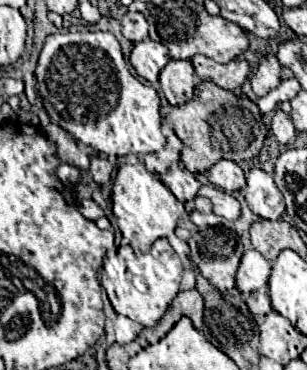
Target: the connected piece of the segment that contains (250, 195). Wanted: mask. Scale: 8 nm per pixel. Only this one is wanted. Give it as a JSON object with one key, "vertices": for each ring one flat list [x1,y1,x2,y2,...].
{"vertices":[[252,167,246,175,246,181,248,185,244,189,244,199,248,207,262,219,280,219,284,213,284,197,276,187,272,175,258,167]]}

